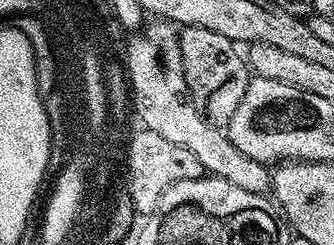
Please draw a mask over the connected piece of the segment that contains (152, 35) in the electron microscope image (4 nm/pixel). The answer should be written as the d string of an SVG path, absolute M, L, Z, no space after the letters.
M150 20L139 34L130 38L130 51L125 51L128 63L128 82L132 87L132 110L138 113L143 127L152 132L160 132L164 140L188 148L196 160L200 160L203 171L213 177L228 180L248 192L266 194L272 186L272 174L267 163L244 156L219 127L203 120L202 113L188 100L184 64L180 60L180 44L175 23L165 20Z

